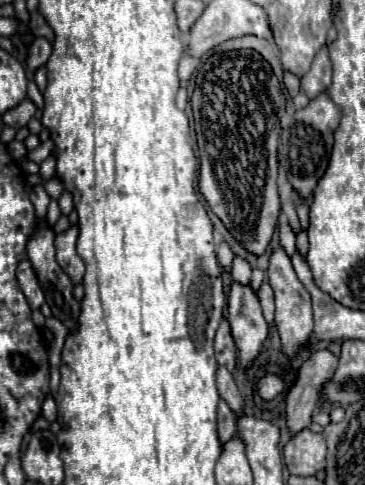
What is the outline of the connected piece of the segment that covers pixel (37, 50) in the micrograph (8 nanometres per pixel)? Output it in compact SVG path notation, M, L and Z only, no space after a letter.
M37 37L31 45L29 45L29 55L27 55L27 67L35 73L39 67L43 67L47 63L51 55L51 43L45 37Z

